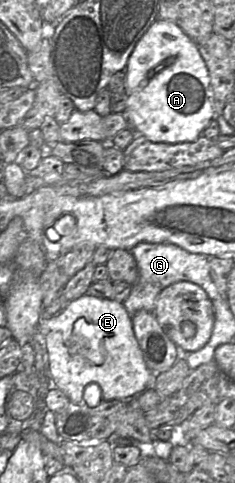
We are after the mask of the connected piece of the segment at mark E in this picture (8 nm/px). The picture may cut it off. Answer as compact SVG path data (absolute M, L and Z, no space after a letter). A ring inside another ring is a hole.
M84 294L84 295L80 296L79 298L74 299L71 302L69 302L58 314L54 315L53 317L51 317L51 318L42 318L41 317L39 320L39 323L38 323L38 331L40 331L46 337L47 351L48 351L48 355L49 355L49 369L50 369L50 376L51 376L51 381L53 383L53 386L62 390L68 396L68 398L70 399L70 401L72 403L79 404L79 405L85 404L84 391L85 391L85 388L90 384L97 384L99 386L100 391L101 391L101 399L103 399L103 400L110 401L110 400L119 400L119 399L126 399L126 398L135 398L137 395L144 392L148 388L148 382L153 375L159 375L159 374L153 374L148 369L148 367L145 363L144 357L143 357L143 353L139 347L139 344L137 342L137 339L136 339L134 331L133 331L132 318L128 314L123 303L117 302L115 300L110 300L110 299L106 299L106 298L98 298L98 297Z

